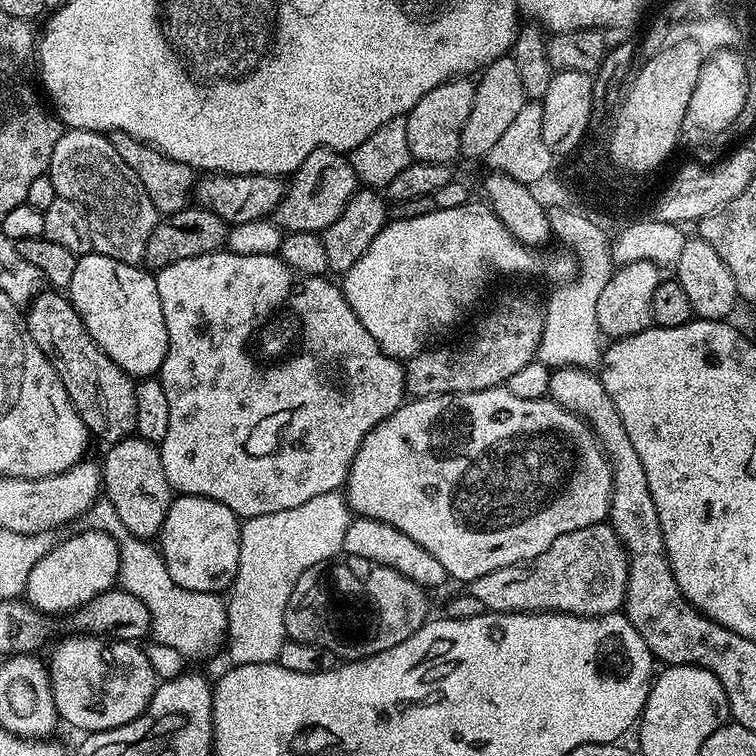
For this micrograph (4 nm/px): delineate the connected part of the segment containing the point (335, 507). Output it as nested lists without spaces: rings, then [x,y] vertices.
[[[339,491],[318,494],[318,498],[310,498],[310,502],[302,502],[302,506],[294,506],[294,510],[278,510],[274,514],[249,516],[240,525],[240,553],[238,554],[238,574],[226,596],[228,605],[228,634],[226,637],[226,653],[237,664],[271,664],[279,661],[280,651],[286,643],[283,627],[260,628],[260,608],[283,608],[290,602],[290,594],[294,594],[294,586],[306,570],[315,564],[327,564],[337,559],[336,555],[344,552],[346,526],[354,519],[354,513],[348,501]]]

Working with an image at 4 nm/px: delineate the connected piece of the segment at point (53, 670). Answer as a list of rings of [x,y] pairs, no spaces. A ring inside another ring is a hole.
[[[68,634],[68,637],[53,650],[52,657],[47,657],[46,660],[57,717],[63,723],[65,720],[72,728],[81,728],[81,733],[91,734],[117,728],[141,716],[150,698],[156,693],[158,679],[147,661],[146,652],[136,648],[139,647],[126,646],[123,640]]]

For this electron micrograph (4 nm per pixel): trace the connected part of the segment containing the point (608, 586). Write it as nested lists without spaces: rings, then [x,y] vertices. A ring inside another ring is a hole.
[[[605,522],[586,526],[582,530],[570,530],[554,542],[538,558],[502,566],[471,581],[466,592],[478,598],[490,612],[565,612],[571,616],[605,616],[620,612],[624,607],[624,595],[628,585],[628,551],[613,530],[611,523]]]

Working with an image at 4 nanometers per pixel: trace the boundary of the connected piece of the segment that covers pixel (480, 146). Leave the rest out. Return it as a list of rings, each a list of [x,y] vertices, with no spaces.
[[[511,55],[485,64],[475,81],[475,86],[474,106],[470,106],[470,118],[466,118],[466,126],[462,126],[460,156],[464,158],[487,157],[488,152],[498,143],[498,138],[502,138],[502,133],[508,129],[510,122],[514,122],[518,110],[522,110],[526,102],[522,78],[518,75],[516,62]]]

